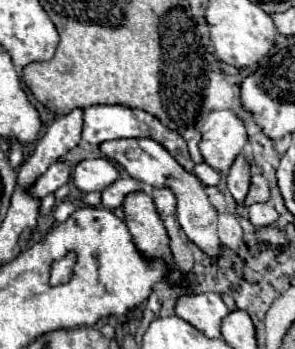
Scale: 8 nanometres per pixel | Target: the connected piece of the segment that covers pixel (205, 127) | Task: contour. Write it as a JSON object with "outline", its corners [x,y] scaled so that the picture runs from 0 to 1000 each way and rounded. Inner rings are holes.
{"outline":[[[725,315],[698,332],[678,378],[678,436],[698,470],[766,499],[793,453],[841,407],[820,344],[786,315]]]}

